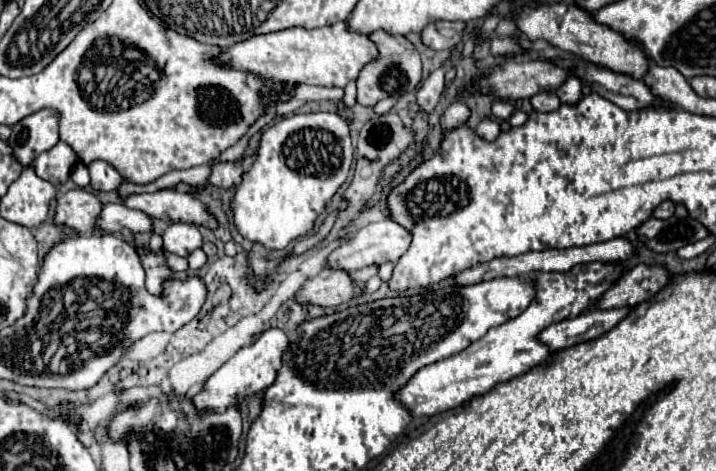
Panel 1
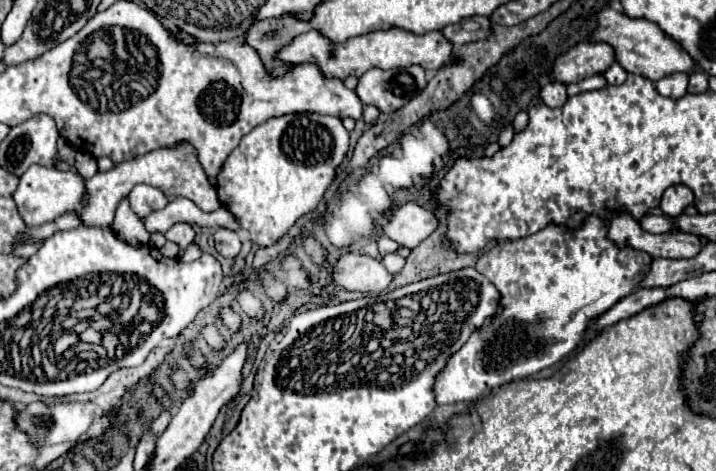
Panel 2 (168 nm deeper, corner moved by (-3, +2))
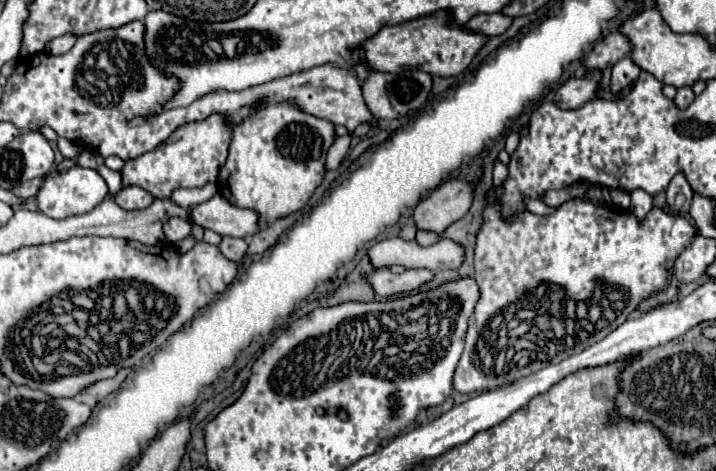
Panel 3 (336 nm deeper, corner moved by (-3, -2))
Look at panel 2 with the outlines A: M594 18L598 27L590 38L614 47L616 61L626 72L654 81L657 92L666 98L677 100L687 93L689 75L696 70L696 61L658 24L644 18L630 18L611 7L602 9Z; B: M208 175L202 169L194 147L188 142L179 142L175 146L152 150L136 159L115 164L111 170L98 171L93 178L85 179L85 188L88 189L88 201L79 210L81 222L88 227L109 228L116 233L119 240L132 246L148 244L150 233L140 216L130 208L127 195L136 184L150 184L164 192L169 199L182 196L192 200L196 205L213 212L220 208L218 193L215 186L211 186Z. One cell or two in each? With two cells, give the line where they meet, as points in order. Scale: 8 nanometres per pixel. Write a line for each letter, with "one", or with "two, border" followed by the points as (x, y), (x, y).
A: two, border (688, 75), (682, 72), (672, 73), (661, 77), (655, 82)
B: two, border (126, 197), (116, 207), (111, 228)

